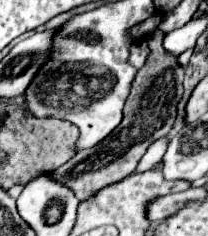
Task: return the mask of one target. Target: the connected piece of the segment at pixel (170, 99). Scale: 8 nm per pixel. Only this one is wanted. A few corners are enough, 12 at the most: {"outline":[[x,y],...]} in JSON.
{"outline":[[149,35],[121,125],[51,173],[81,201],[133,175],[177,119],[185,71]]}

